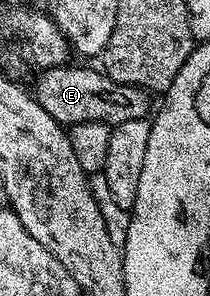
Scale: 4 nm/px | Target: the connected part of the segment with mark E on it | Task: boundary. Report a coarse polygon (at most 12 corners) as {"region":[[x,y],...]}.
{"region":[[100,69],[37,75],[37,103],[68,128],[149,118],[150,95]]}

